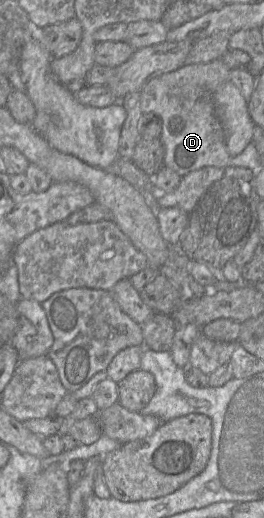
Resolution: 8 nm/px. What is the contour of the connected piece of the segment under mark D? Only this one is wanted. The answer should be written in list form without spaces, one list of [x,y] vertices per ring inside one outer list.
[[[221,59],[209,63],[184,65],[181,68],[162,74],[150,80],[140,91],[140,108],[143,114],[152,113],[162,120],[160,140],[164,144],[164,166],[180,176],[202,167],[213,166],[225,169],[230,159],[226,147],[225,132],[216,115],[213,96],[218,88],[230,80],[230,69]]]

